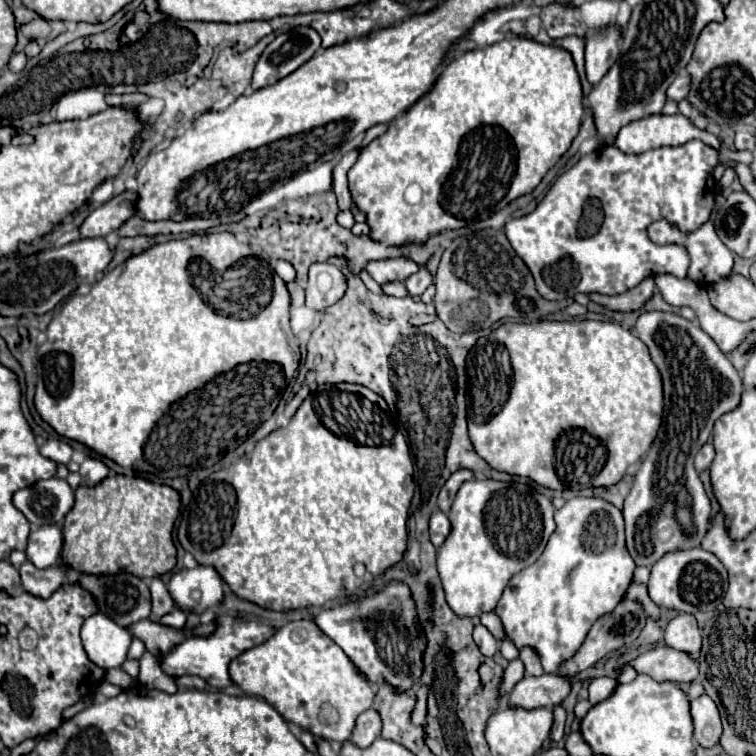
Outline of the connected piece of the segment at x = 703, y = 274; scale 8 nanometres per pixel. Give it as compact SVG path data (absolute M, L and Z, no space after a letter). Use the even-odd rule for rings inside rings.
M705 222L701 228L685 238L685 246L691 256L687 278L697 284L715 284L729 276L733 270L733 252L713 232L713 222Z

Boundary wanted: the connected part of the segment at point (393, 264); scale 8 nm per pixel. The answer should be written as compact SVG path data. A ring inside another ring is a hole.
M387 258L387 260L371 260L365 270L373 276L377 284L385 284L385 280L405 280L413 272L417 272L417 264L411 258Z

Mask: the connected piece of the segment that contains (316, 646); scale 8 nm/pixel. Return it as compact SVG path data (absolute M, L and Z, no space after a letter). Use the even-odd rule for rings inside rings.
M297 620L277 628L265 644L237 656L229 666L229 674L247 694L261 696L273 704L285 720L333 742L349 740L357 716L375 698L373 686L359 674L349 656L311 620Z

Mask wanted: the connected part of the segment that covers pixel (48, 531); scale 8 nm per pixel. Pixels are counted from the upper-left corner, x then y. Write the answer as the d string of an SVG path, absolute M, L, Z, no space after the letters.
M59 524L53 526L41 526L29 536L27 544L27 558L37 568L49 568L59 562L63 548L63 528Z

